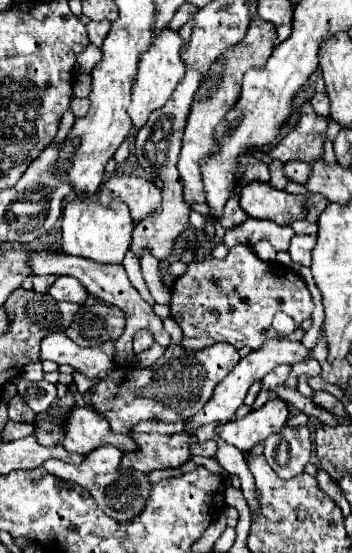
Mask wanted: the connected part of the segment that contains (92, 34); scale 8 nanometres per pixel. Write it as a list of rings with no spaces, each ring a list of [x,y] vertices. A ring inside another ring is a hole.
[[[90,21],[90,23],[86,25],[86,29],[88,29],[88,37],[90,37],[90,41],[92,41],[96,47],[100,47],[100,45],[102,45],[102,41],[106,39],[106,35],[108,35],[110,21],[102,21],[102,23]]]

